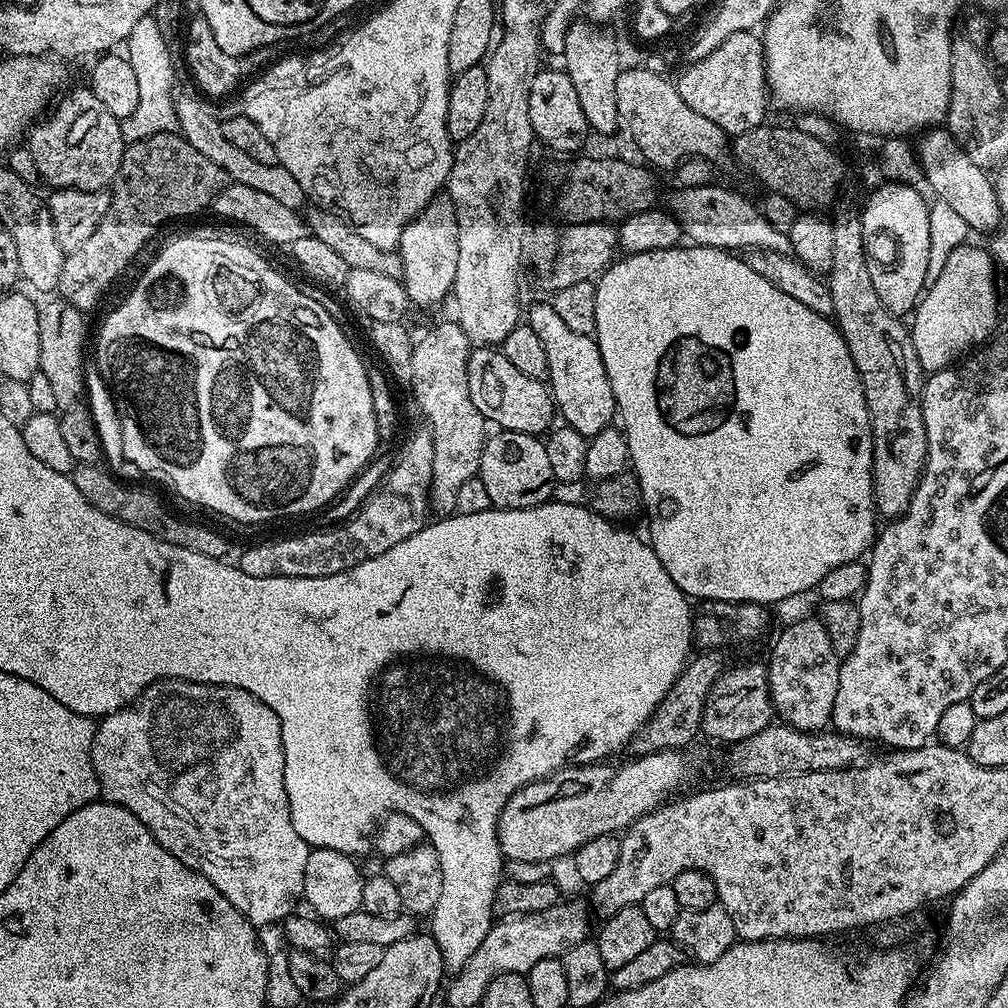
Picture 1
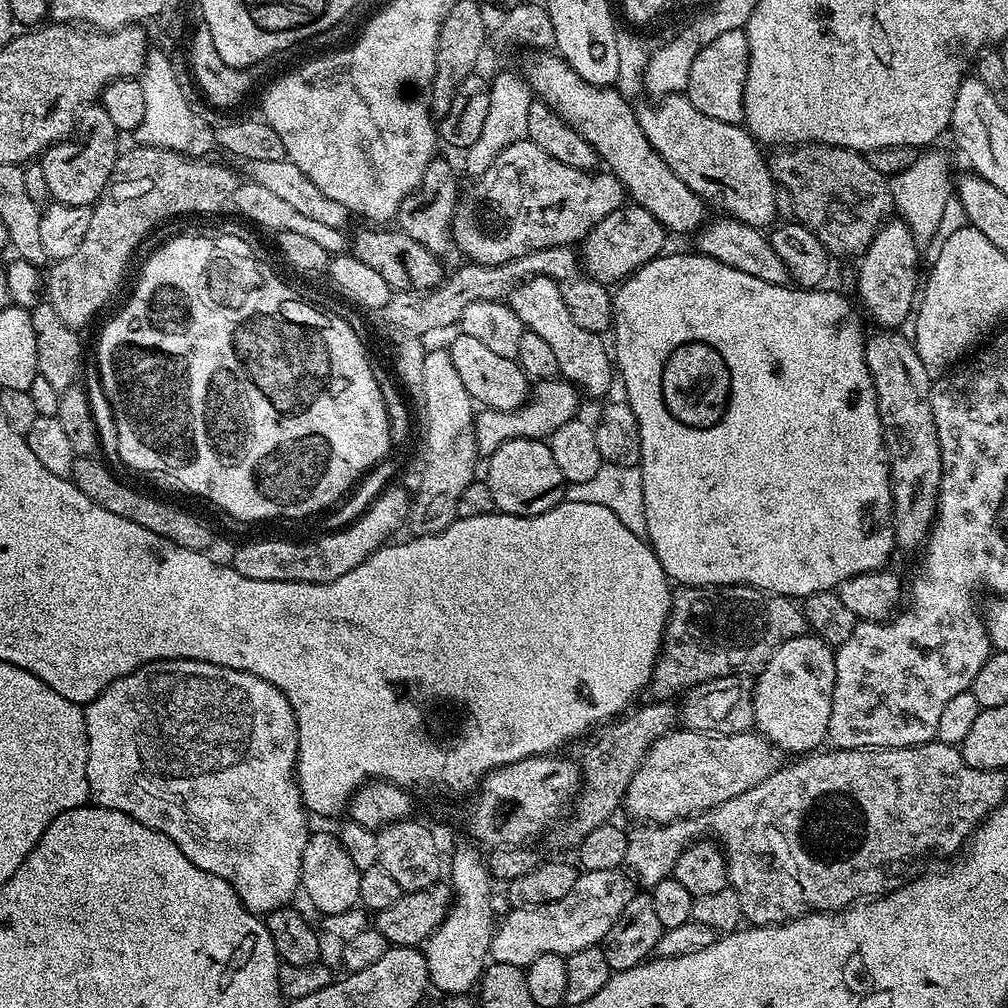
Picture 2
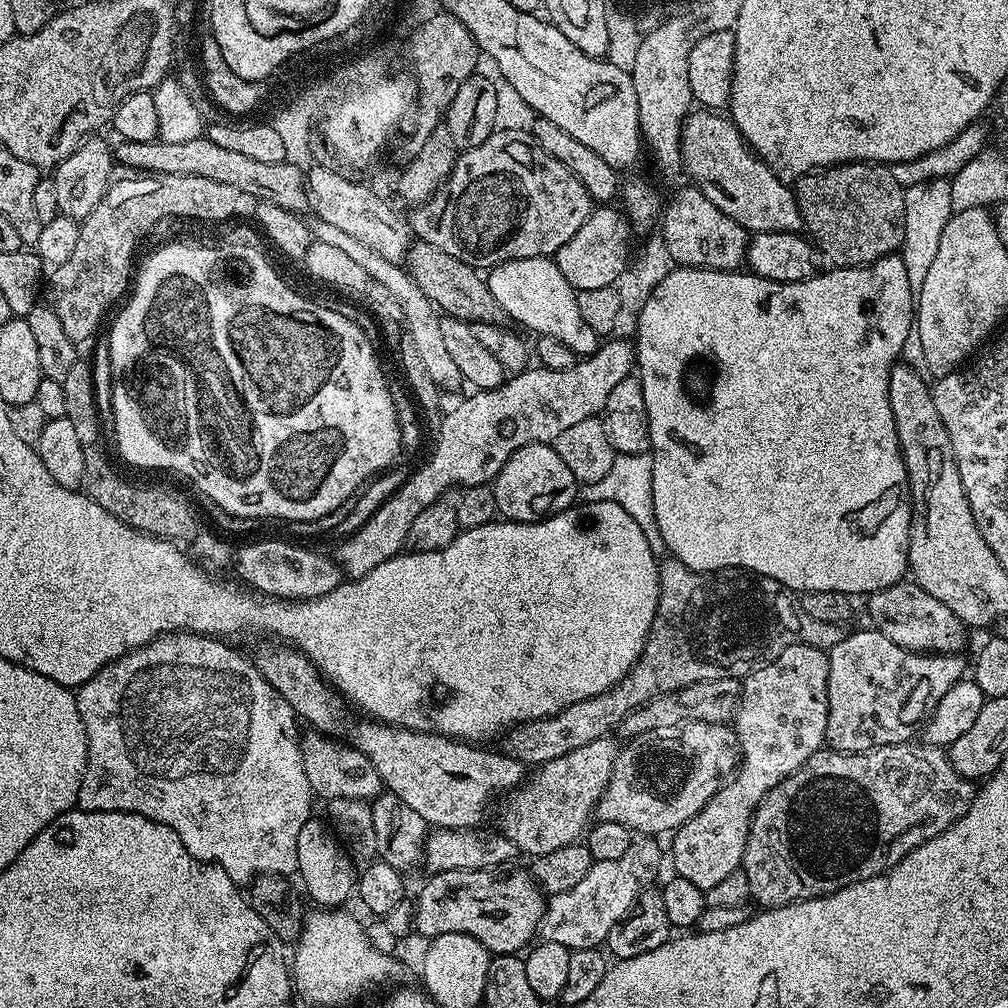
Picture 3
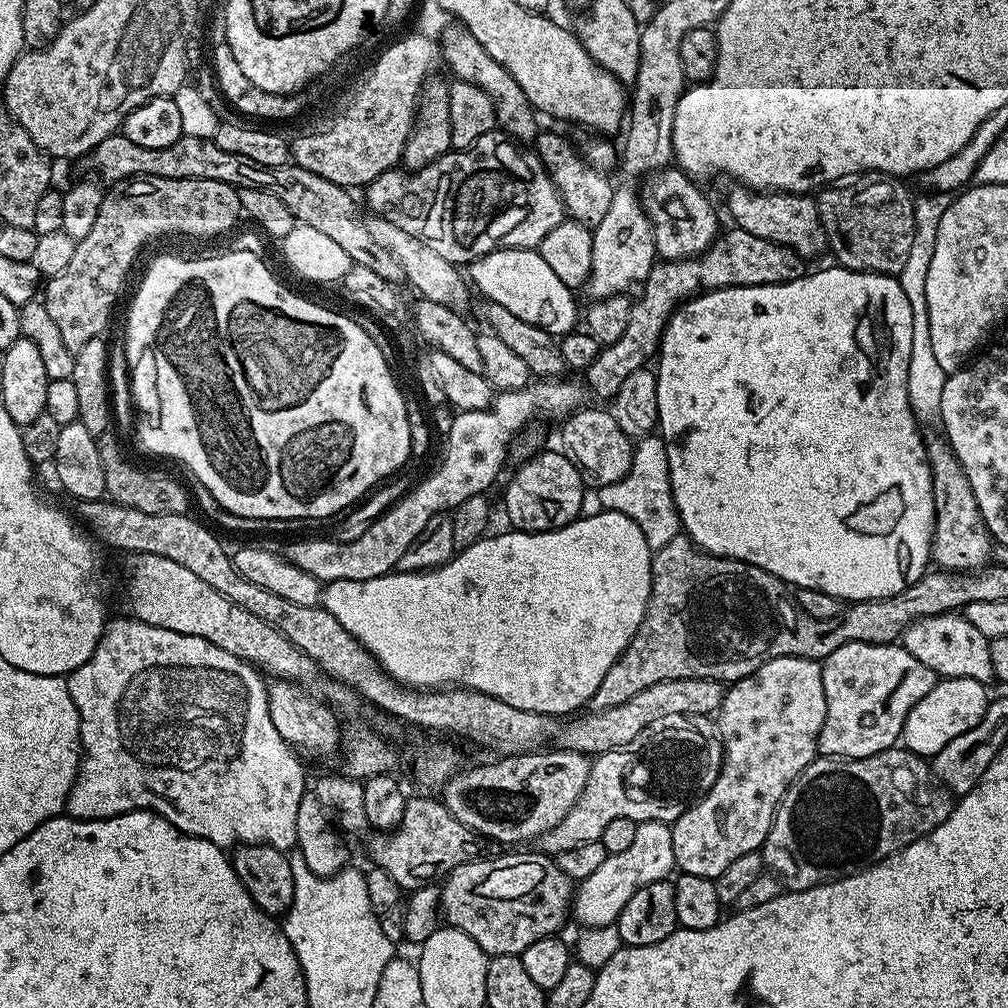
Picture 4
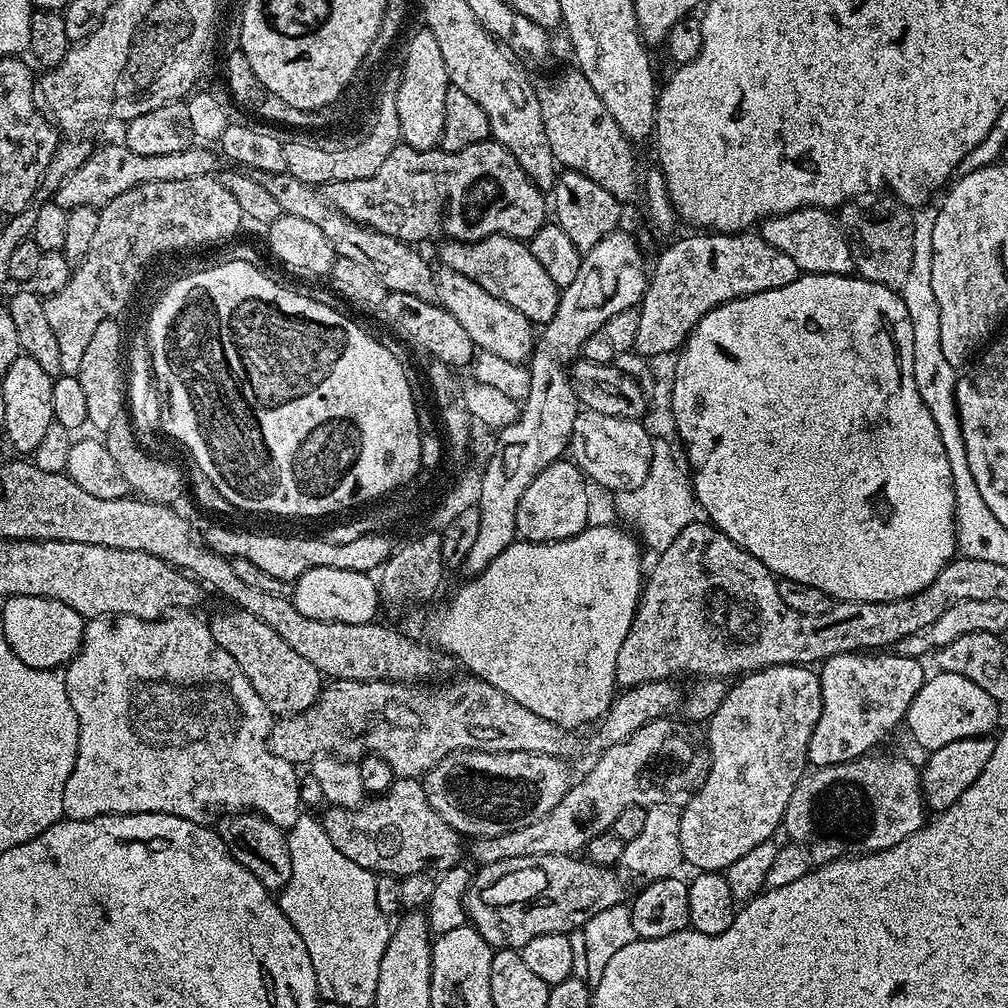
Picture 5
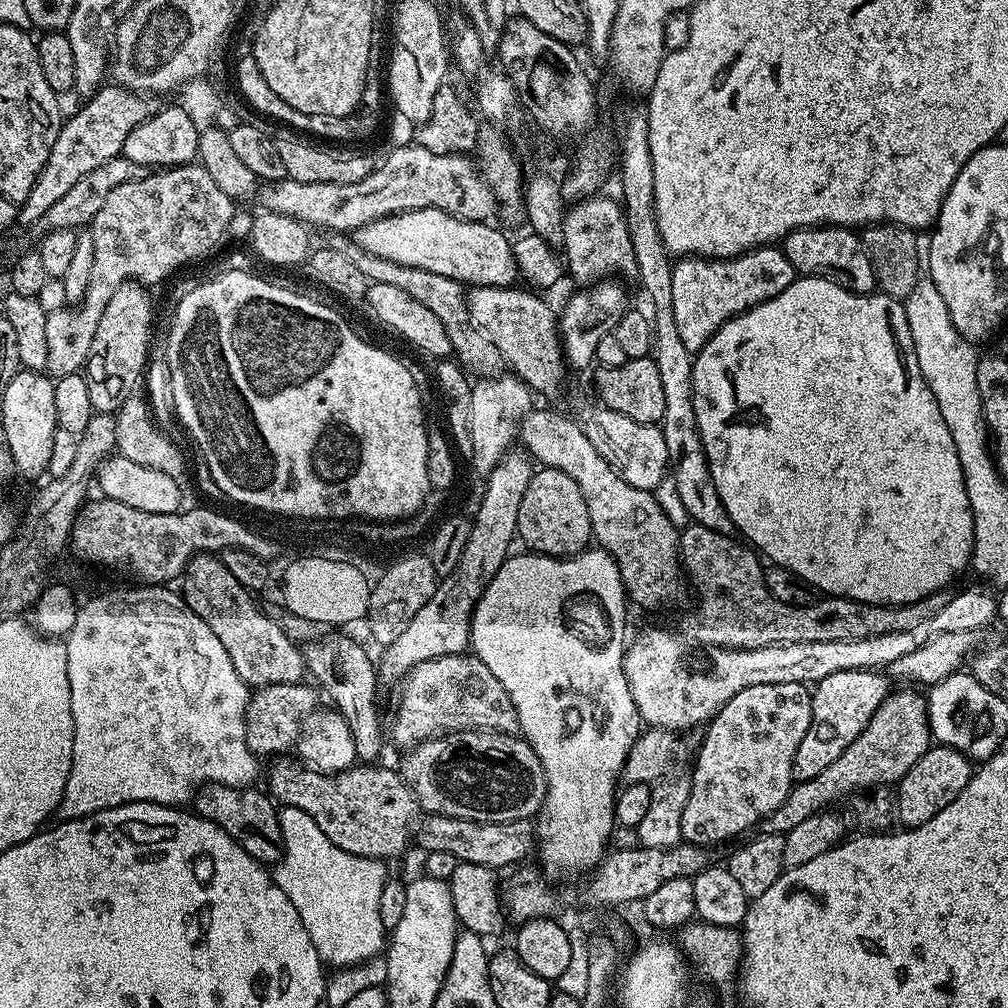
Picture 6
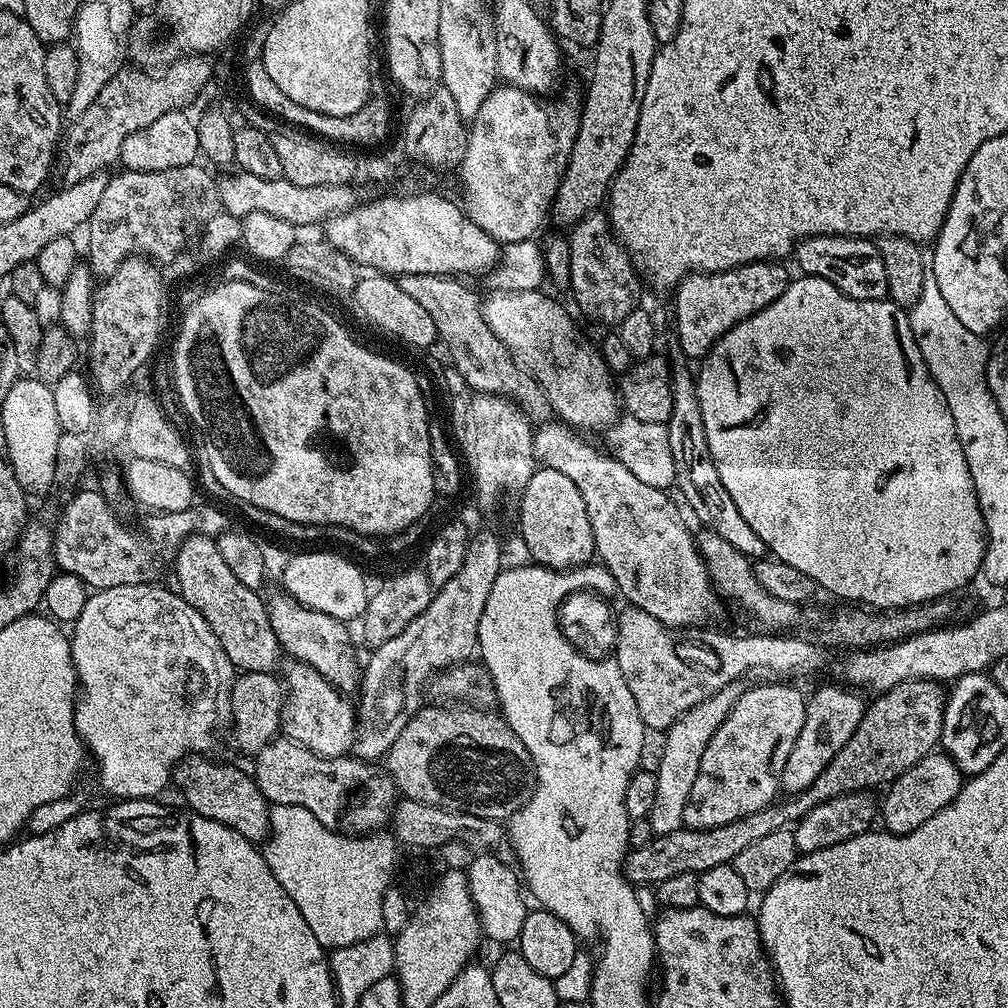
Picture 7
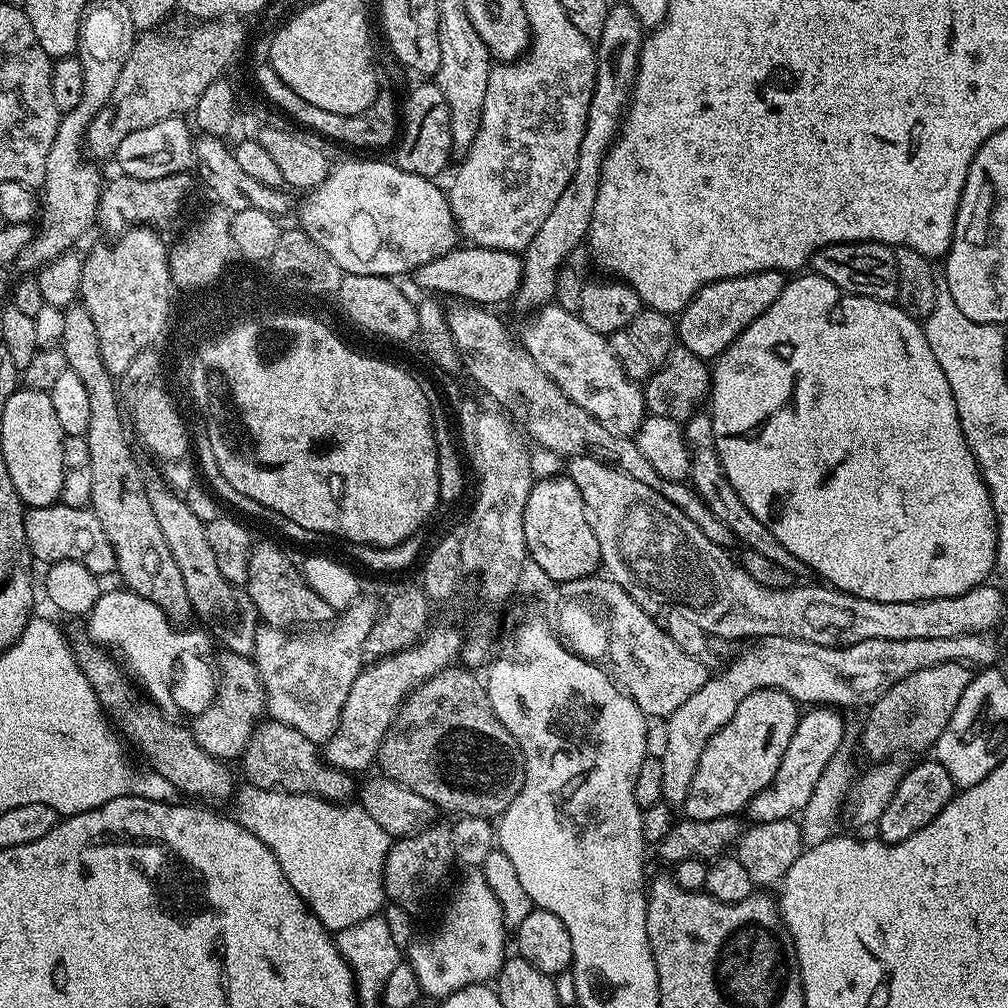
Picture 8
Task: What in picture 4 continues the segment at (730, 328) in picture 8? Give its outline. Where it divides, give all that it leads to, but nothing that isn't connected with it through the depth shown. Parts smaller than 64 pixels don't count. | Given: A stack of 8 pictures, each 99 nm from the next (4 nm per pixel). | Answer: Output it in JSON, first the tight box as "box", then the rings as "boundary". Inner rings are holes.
{"box":[586,228,806,401],"boundary":[[[729,228],[728,233],[725,231],[719,235],[715,243],[700,256],[692,256],[689,260],[653,263],[650,274],[639,289],[640,297],[635,297],[630,310],[630,322],[626,322],[622,338],[613,344],[603,345],[598,358],[594,358],[592,365],[586,369],[588,384],[598,399],[611,401],[618,394],[622,382],[634,370],[645,367],[657,355],[664,327],[668,325],[672,313],[684,301],[699,296],[701,292],[712,292],[715,288],[785,284],[806,275],[805,257],[799,256],[794,250],[781,244],[766,242],[766,238],[754,238],[754,234],[741,228]]]}

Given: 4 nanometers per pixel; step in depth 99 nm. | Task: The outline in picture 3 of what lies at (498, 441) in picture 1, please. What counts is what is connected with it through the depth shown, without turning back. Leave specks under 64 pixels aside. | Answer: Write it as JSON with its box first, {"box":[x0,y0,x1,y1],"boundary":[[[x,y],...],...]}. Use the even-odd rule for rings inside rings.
{"box":[491,444,578,524],"boundary":[[[527,444],[514,450],[491,485],[497,513],[505,521],[518,524],[549,520],[551,516],[573,507],[578,500],[578,482],[552,444]]]}

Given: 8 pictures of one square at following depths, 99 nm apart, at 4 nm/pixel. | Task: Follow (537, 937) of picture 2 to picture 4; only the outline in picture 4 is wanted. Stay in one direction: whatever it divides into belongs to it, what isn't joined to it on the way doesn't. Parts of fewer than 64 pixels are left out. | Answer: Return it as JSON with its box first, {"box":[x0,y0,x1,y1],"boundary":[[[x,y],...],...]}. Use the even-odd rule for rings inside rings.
{"box":[571,820,675,928],"boundary":[[[646,820],[637,823],[630,850],[622,850],[622,854],[609,855],[606,862],[602,862],[602,866],[598,866],[598,870],[590,874],[590,878],[579,881],[574,892],[571,915],[574,920],[576,916],[577,925],[585,928],[613,925],[620,916],[623,906],[630,902],[630,898],[638,890],[652,882],[671,877],[675,868],[674,838],[671,827],[662,820]]]}

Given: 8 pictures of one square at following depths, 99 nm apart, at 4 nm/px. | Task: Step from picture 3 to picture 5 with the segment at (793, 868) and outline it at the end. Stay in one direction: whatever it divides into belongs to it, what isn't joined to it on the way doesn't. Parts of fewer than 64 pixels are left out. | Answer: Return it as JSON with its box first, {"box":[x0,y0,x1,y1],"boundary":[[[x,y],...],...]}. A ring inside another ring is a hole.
{"box":[782,754,926,866],"boundary":[[[869,754],[861,756],[859,760],[851,760],[850,762],[842,762],[834,766],[826,766],[825,768],[812,768],[805,771],[803,778],[798,782],[798,786],[794,786],[794,794],[790,794],[790,802],[784,811],[784,819],[782,821],[783,831],[788,831],[787,839],[795,842],[808,850],[811,863],[819,866],[828,864],[831,860],[843,860],[854,856],[869,856],[872,852],[881,852],[890,846],[898,846],[898,842],[902,842],[906,838],[910,838],[910,834],[914,834],[926,822],[926,805],[924,803],[924,792],[920,788],[920,768],[912,765],[910,761],[903,760],[900,756],[876,756],[877,754]]]}

